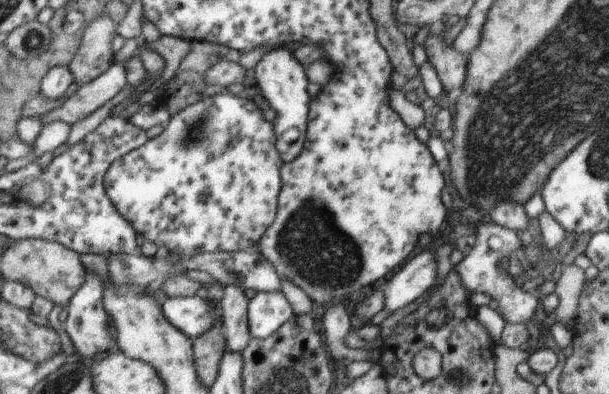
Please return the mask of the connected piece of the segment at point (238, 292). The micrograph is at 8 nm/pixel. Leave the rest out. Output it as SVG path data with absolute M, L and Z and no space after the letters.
M223 285L222 288L223 294L219 302L223 312L221 322L228 330L228 337L225 339L226 350L241 353L246 350L252 337L247 317L250 300L242 287Z

